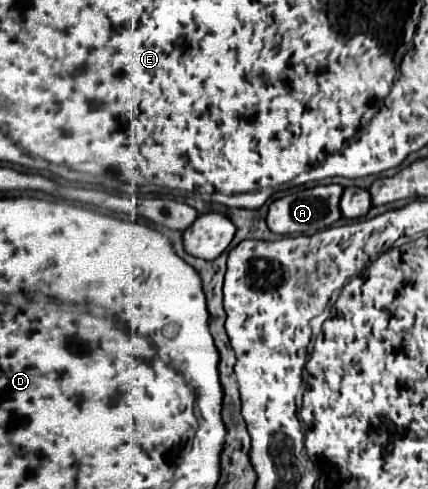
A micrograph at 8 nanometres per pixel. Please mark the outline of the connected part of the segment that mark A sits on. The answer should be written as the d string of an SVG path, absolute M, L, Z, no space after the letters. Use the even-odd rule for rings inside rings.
M326 184L326 186L314 186L314 188L302 188L292 194L286 194L270 204L266 224L274 234L286 236L286 234L314 234L322 228L332 226L336 220L340 220L340 196L342 196L340 184Z

